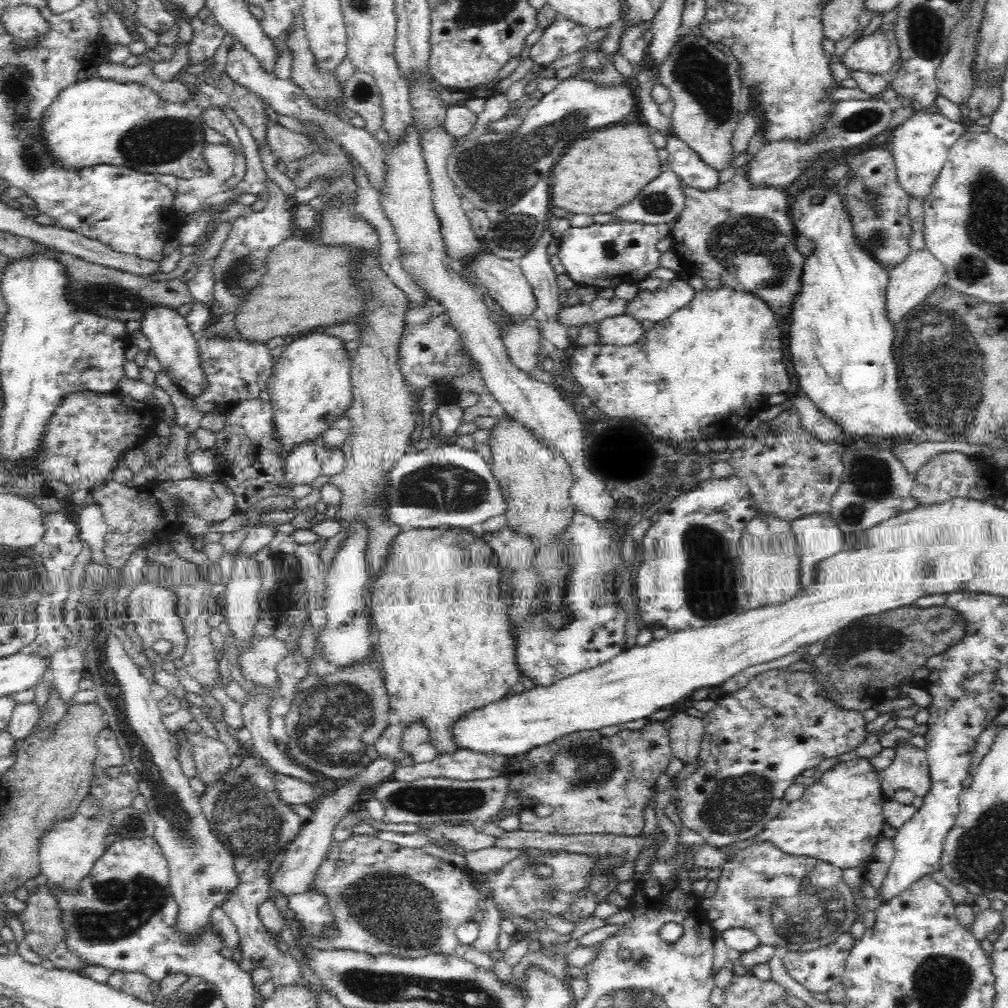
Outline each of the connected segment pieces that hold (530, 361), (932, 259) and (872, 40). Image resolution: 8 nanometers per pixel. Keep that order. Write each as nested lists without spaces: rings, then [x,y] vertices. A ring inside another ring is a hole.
[[[522,320],[499,328],[505,347],[513,363],[529,374],[537,368],[538,351],[543,338],[537,326],[530,320]]]
[[[926,247],[912,251],[889,274],[887,286],[887,314],[892,322],[899,323],[910,311],[916,310],[922,301],[936,288],[942,286],[946,278],[946,267]]]
[[[876,30],[852,43],[840,61],[849,70],[880,75],[891,70],[900,56],[894,31]]]

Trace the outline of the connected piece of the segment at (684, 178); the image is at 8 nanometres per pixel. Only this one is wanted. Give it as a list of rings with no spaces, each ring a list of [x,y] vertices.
[[[666,134],[666,138],[668,144],[665,149],[669,154],[667,164],[680,182],[703,193],[720,186],[718,179],[721,179],[723,175],[710,169],[710,166],[702,162],[699,155],[691,150],[684,140],[676,134],[673,136]]]

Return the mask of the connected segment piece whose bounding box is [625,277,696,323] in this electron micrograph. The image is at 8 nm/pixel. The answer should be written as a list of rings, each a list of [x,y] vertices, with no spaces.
[[[681,278],[663,281],[656,291],[640,291],[626,307],[625,313],[638,319],[660,322],[672,312],[686,306],[696,294],[694,288]]]

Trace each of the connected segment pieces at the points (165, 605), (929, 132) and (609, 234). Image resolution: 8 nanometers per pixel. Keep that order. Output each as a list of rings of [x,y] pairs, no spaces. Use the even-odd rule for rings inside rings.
[[[150,562],[145,563],[143,566],[144,580],[127,596],[126,612],[127,620],[133,625],[137,636],[140,637],[142,649],[147,659],[154,664],[162,665],[164,662],[182,659],[186,649],[187,637],[182,622],[178,619],[176,609],[174,609],[176,595],[158,585],[158,581],[156,581],[158,577],[161,577],[161,574],[159,574],[157,566],[150,564]],[[161,639],[172,643],[172,649],[165,655],[159,655],[153,649],[153,645]]]
[[[925,111],[914,112],[902,124],[892,130],[891,152],[897,164],[897,182],[921,205],[926,202],[934,182],[948,159],[950,148],[965,134],[962,123],[950,121],[947,117]]]
[[[608,222],[608,224],[590,224],[586,227],[570,227],[559,241],[557,252],[565,274],[578,286],[600,289],[616,289],[621,284],[635,284],[650,277],[652,270],[659,267],[661,252],[656,248],[658,240],[670,236],[672,225],[643,224],[638,222]]]

